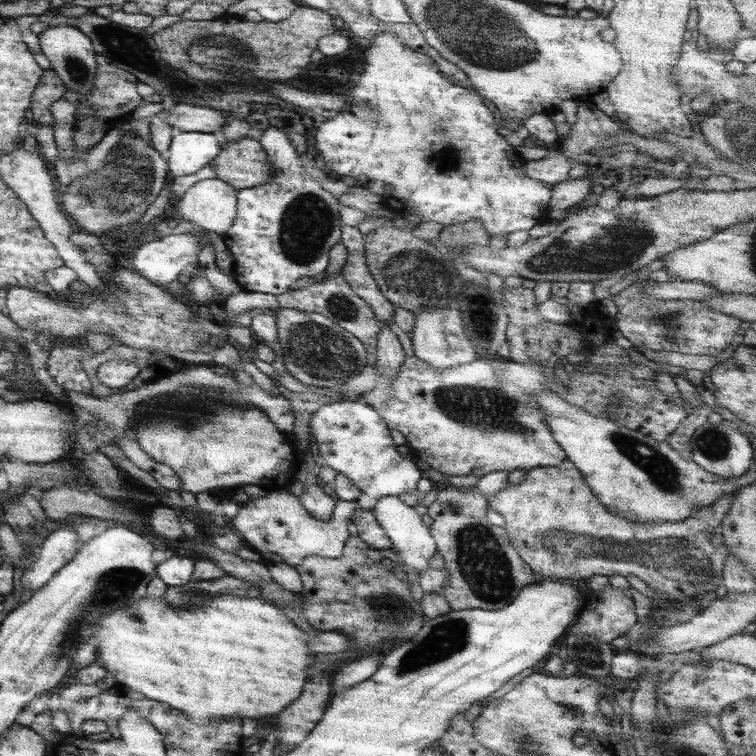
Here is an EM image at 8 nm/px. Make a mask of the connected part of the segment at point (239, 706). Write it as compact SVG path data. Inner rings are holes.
M146 595L142 600L129 604L126 608L119 608L109 612L99 622L99 628L97 628L97 633L93 636L91 642L95 644L97 649L95 662L104 666L123 689L130 689L140 694L140 696L144 695L146 698L167 704L169 707L183 712L184 715L190 717L191 721L194 721L194 724L200 726L226 720L226 718L242 718L242 716L244 718L258 718L258 716L274 716L274 714L282 712L290 702L294 702L302 694L302 688L304 688L306 678L308 678L306 670L310 666L310 660L316 655L310 654L310 650L306 646L306 642L309 642L308 634L292 623L282 609L261 596L246 598L217 595L202 610L180 612L179 610L172 610L163 596L148 597Z

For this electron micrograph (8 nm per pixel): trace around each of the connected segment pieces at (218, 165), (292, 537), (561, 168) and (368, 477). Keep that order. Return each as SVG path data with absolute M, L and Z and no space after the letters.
M247 136L237 141L222 142L221 151L216 155L216 158L212 159L212 162L209 162L209 165L216 173L216 178L227 182L237 191L267 183L273 173L261 142Z
M279 489L279 490L268 490L265 496L253 498L249 497L247 502L243 503L240 507L240 510L238 511L237 516L233 516L229 520L229 524L232 527L232 530L237 532L245 542L246 545L250 546L252 549L256 550L260 555L262 555L263 560L268 563L278 563L281 561L284 564L288 564L290 566L297 567L302 560L304 560L307 556L314 555L314 556L320 556L320 557L328 557L328 558L339 558L343 554L343 548L345 547L345 542L347 541L349 536L349 530L348 530L348 524L351 522L351 516L356 512L356 509L360 508L357 504L357 501L343 501L338 500L335 504L335 509L333 510L333 515L331 516L330 520L328 522L322 522L321 520L318 520L310 515L308 510L302 506L301 500L296 495L293 495L290 493L290 491L286 489Z
M550 146L541 158L525 162L523 171L526 176L552 186L570 178L568 173L573 164L559 153L558 148Z
M340 400L321 404L312 414L309 427L324 458L323 464L349 478L362 494L368 494L376 500L410 493L416 489L418 481L426 476L413 460L398 453L386 421L366 402Z

